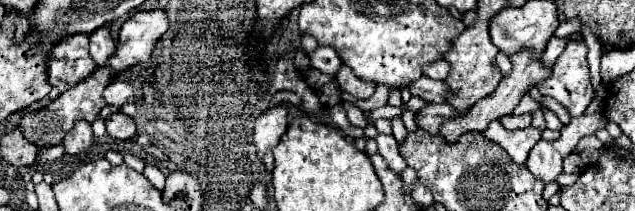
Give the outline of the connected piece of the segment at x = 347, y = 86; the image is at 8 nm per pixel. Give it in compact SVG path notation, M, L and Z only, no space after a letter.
M342 66L342 68L338 70L336 82L338 82L338 86L340 86L344 92L352 94L354 98L370 98L372 92L374 92L374 88L376 88L376 84L370 84L370 82L360 80L358 76L354 76L354 72L352 72L348 66Z

